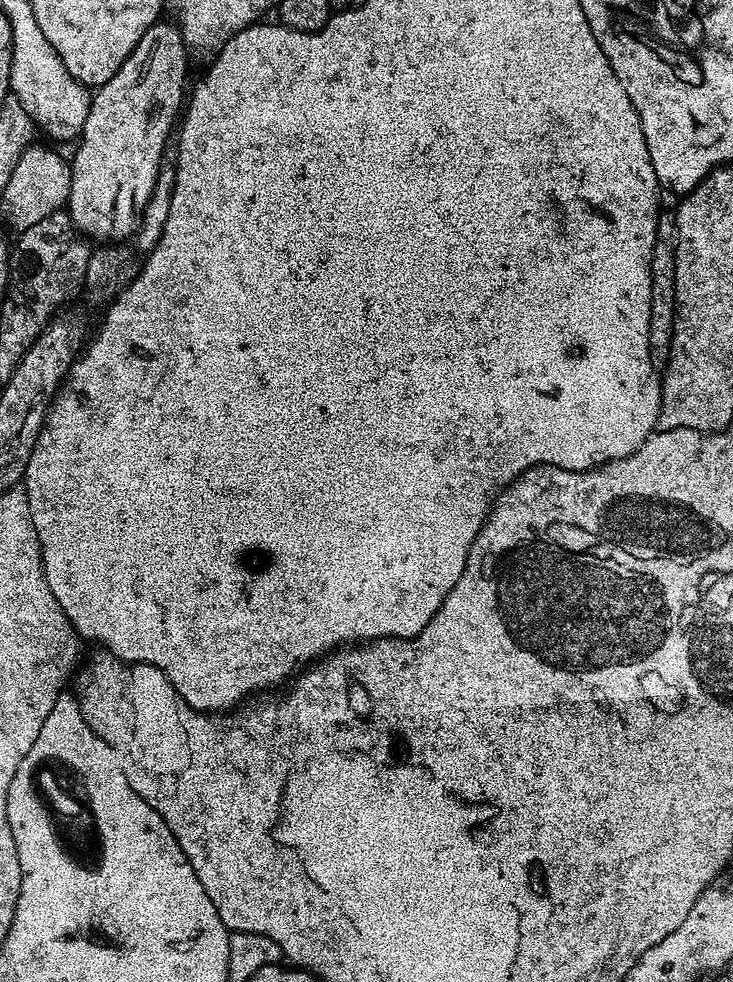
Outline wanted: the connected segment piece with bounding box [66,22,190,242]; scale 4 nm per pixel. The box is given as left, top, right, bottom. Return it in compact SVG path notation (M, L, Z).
M164 23L152 24L150 30L142 34L142 42L134 46L130 58L122 62L114 78L95 89L86 126L75 145L76 157L72 156L70 160L72 181L66 211L81 233L90 238L97 236L100 242L116 242L112 240L124 240L127 236L129 239L135 233L141 210L150 202L156 179L165 163L164 147L168 144L168 135L171 132L173 135L186 100L184 79L188 76L190 48L184 42L183 31L175 23Z

